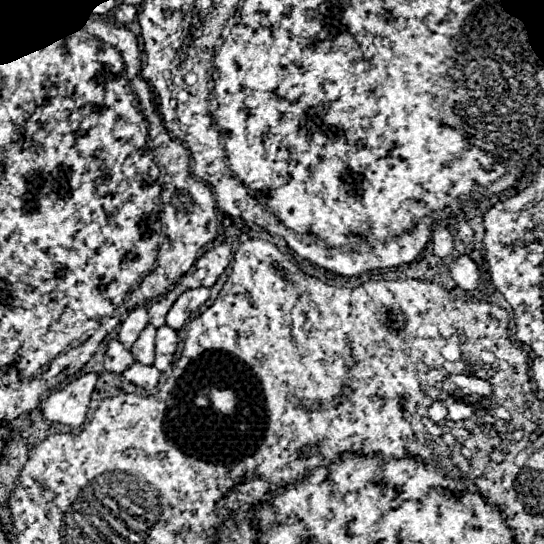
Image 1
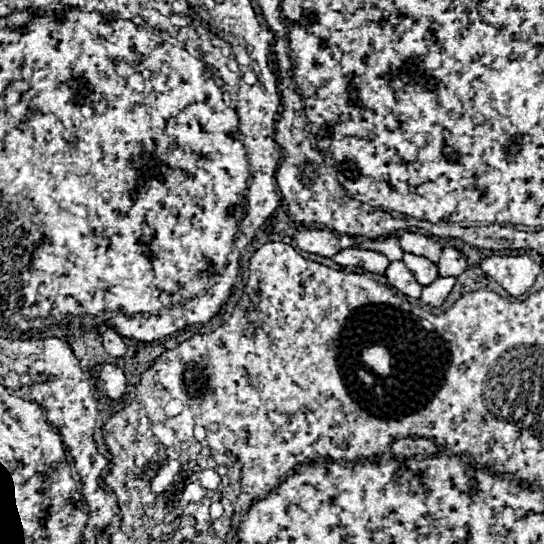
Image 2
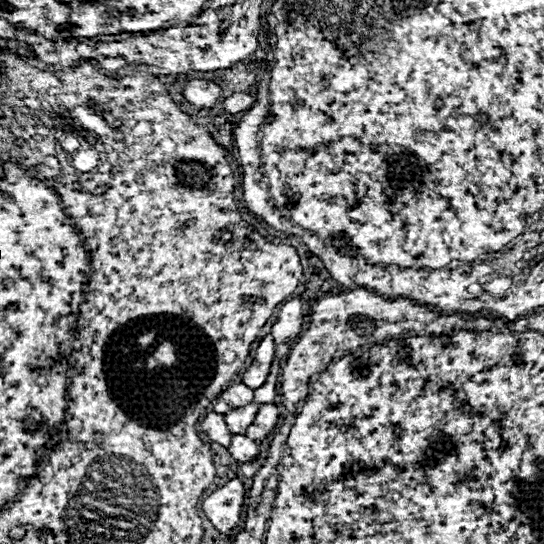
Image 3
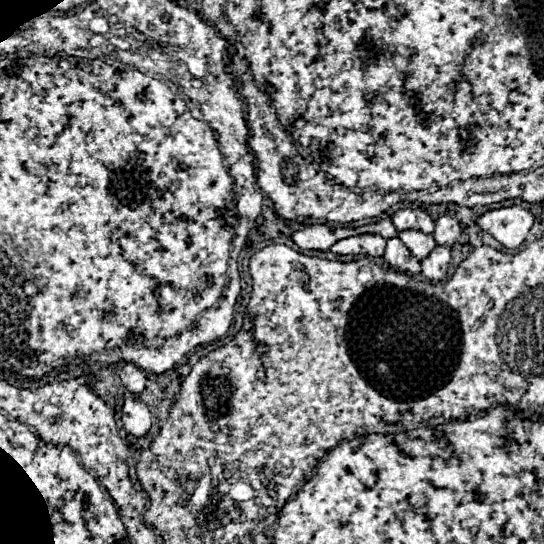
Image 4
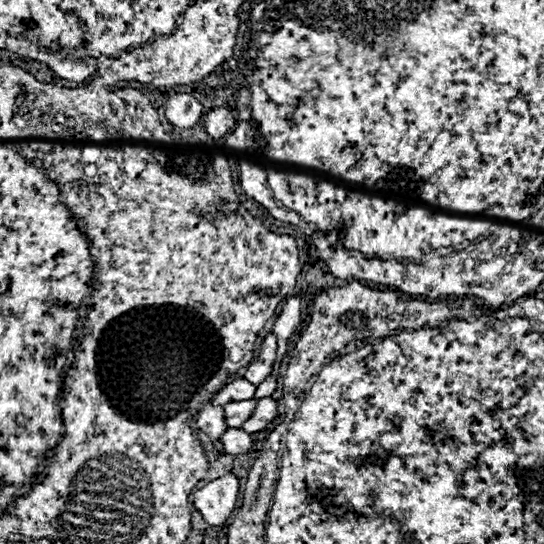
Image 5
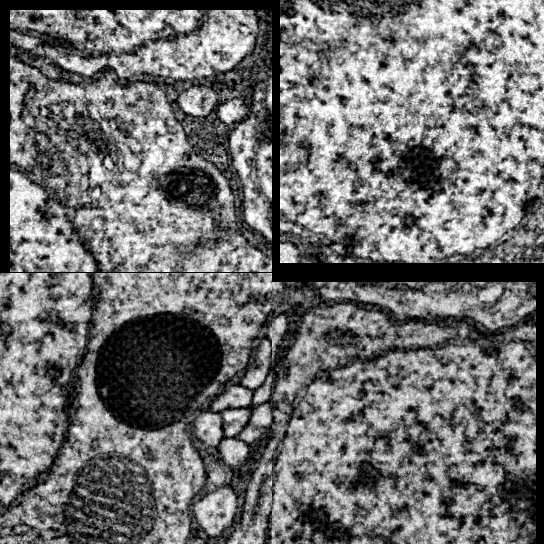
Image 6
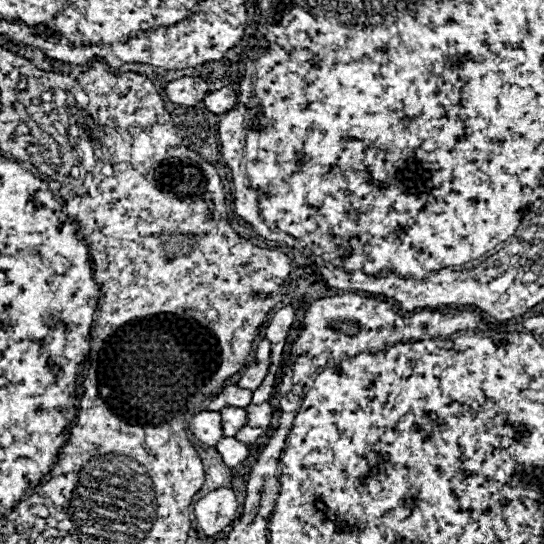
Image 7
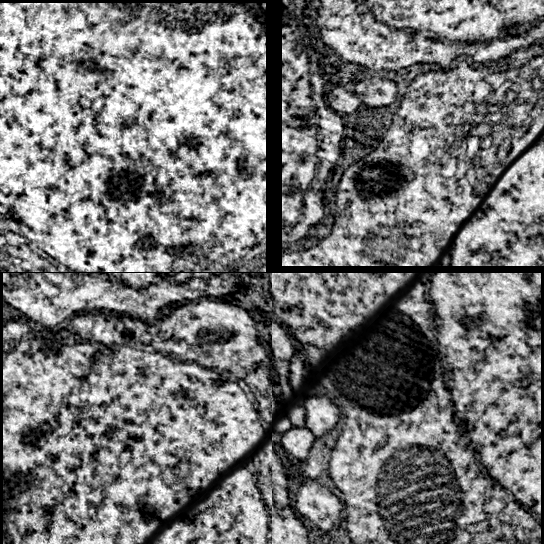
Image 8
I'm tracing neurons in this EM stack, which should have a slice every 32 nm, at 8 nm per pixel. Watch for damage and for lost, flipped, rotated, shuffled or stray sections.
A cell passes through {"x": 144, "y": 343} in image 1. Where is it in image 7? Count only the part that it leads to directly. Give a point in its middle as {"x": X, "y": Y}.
{"x": 232, "y": 420}

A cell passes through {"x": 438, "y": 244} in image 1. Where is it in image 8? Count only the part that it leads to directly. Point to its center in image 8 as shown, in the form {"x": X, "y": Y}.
{"x": 341, "y": 102}

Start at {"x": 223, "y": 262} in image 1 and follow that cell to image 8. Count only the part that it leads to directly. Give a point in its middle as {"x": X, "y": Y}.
{"x": 280, "y": 343}

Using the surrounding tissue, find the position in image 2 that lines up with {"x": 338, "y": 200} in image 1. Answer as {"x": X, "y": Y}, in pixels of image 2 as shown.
{"x": 169, "y": 251}

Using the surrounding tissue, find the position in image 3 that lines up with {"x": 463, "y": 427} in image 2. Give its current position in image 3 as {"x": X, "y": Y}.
{"x": 88, "y": 428}

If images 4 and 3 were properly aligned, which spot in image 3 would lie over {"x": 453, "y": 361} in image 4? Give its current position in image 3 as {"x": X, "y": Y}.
{"x": 123, "y": 407}

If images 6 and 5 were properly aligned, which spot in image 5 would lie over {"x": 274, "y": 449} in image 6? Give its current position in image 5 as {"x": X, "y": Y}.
{"x": 283, "y": 431}

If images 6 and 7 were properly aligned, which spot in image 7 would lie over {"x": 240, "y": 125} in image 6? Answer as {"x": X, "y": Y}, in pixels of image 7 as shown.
{"x": 231, "y": 115}

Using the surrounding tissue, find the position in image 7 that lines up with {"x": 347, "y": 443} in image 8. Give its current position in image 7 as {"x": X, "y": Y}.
{"x": 182, "y": 451}

